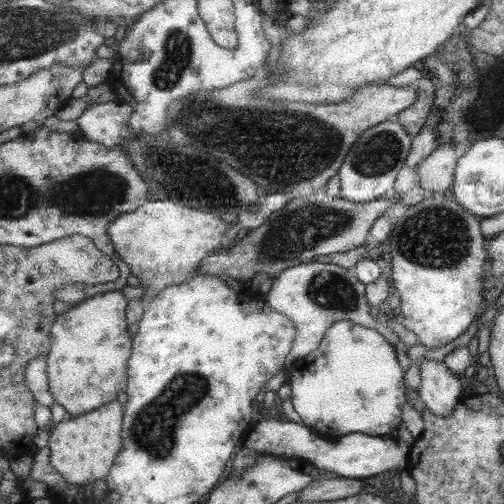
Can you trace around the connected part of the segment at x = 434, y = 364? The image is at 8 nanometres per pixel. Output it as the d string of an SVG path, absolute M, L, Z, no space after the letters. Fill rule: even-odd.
M423 359L417 363L420 370L419 401L438 417L449 414L463 392L459 380L441 361Z

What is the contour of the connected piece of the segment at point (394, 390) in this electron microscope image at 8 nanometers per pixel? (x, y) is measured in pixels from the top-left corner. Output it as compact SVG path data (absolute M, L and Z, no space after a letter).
M350 321L335 323L326 331L318 348L307 356L297 359L289 368L287 375L285 382L290 386L290 401L293 410L299 415L300 423L323 440L333 441L335 438L339 438L339 436L357 432L371 436L390 436L393 430L396 430L400 425L399 422L401 422L401 418L399 418L399 416L401 416L401 406L403 406L403 402L405 402L405 390L403 390L404 382L401 382L401 376L404 376L403 370L401 370L401 366L399 366L399 362L397 362L393 345L387 344L387 342L383 340L383 336L377 334L374 329L367 329L366 327L358 326L358 324Z

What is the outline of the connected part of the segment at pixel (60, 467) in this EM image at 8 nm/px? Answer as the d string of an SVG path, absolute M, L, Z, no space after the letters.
M109 403L81 416L70 416L52 430L48 446L51 449L52 465L71 484L89 484L105 480L119 453L123 450L124 406Z

